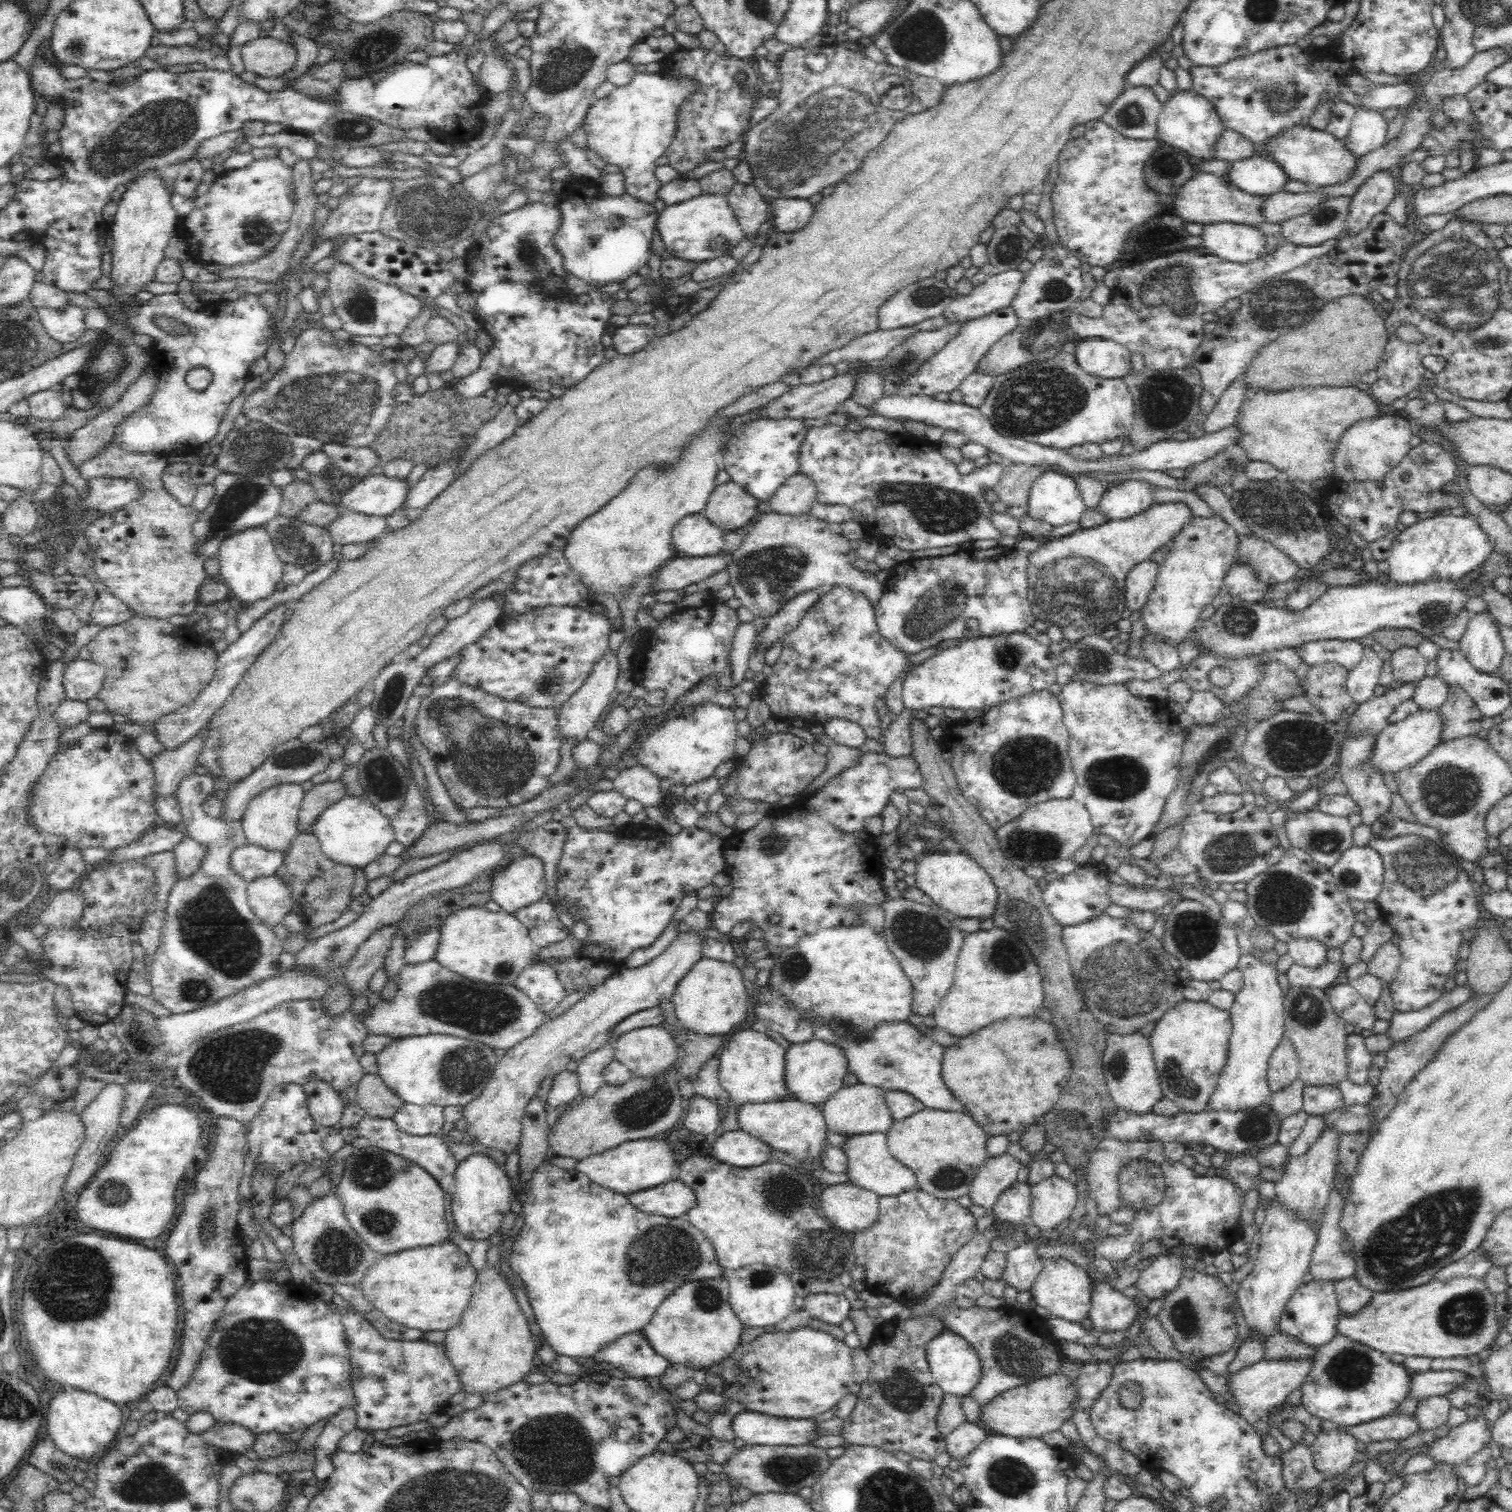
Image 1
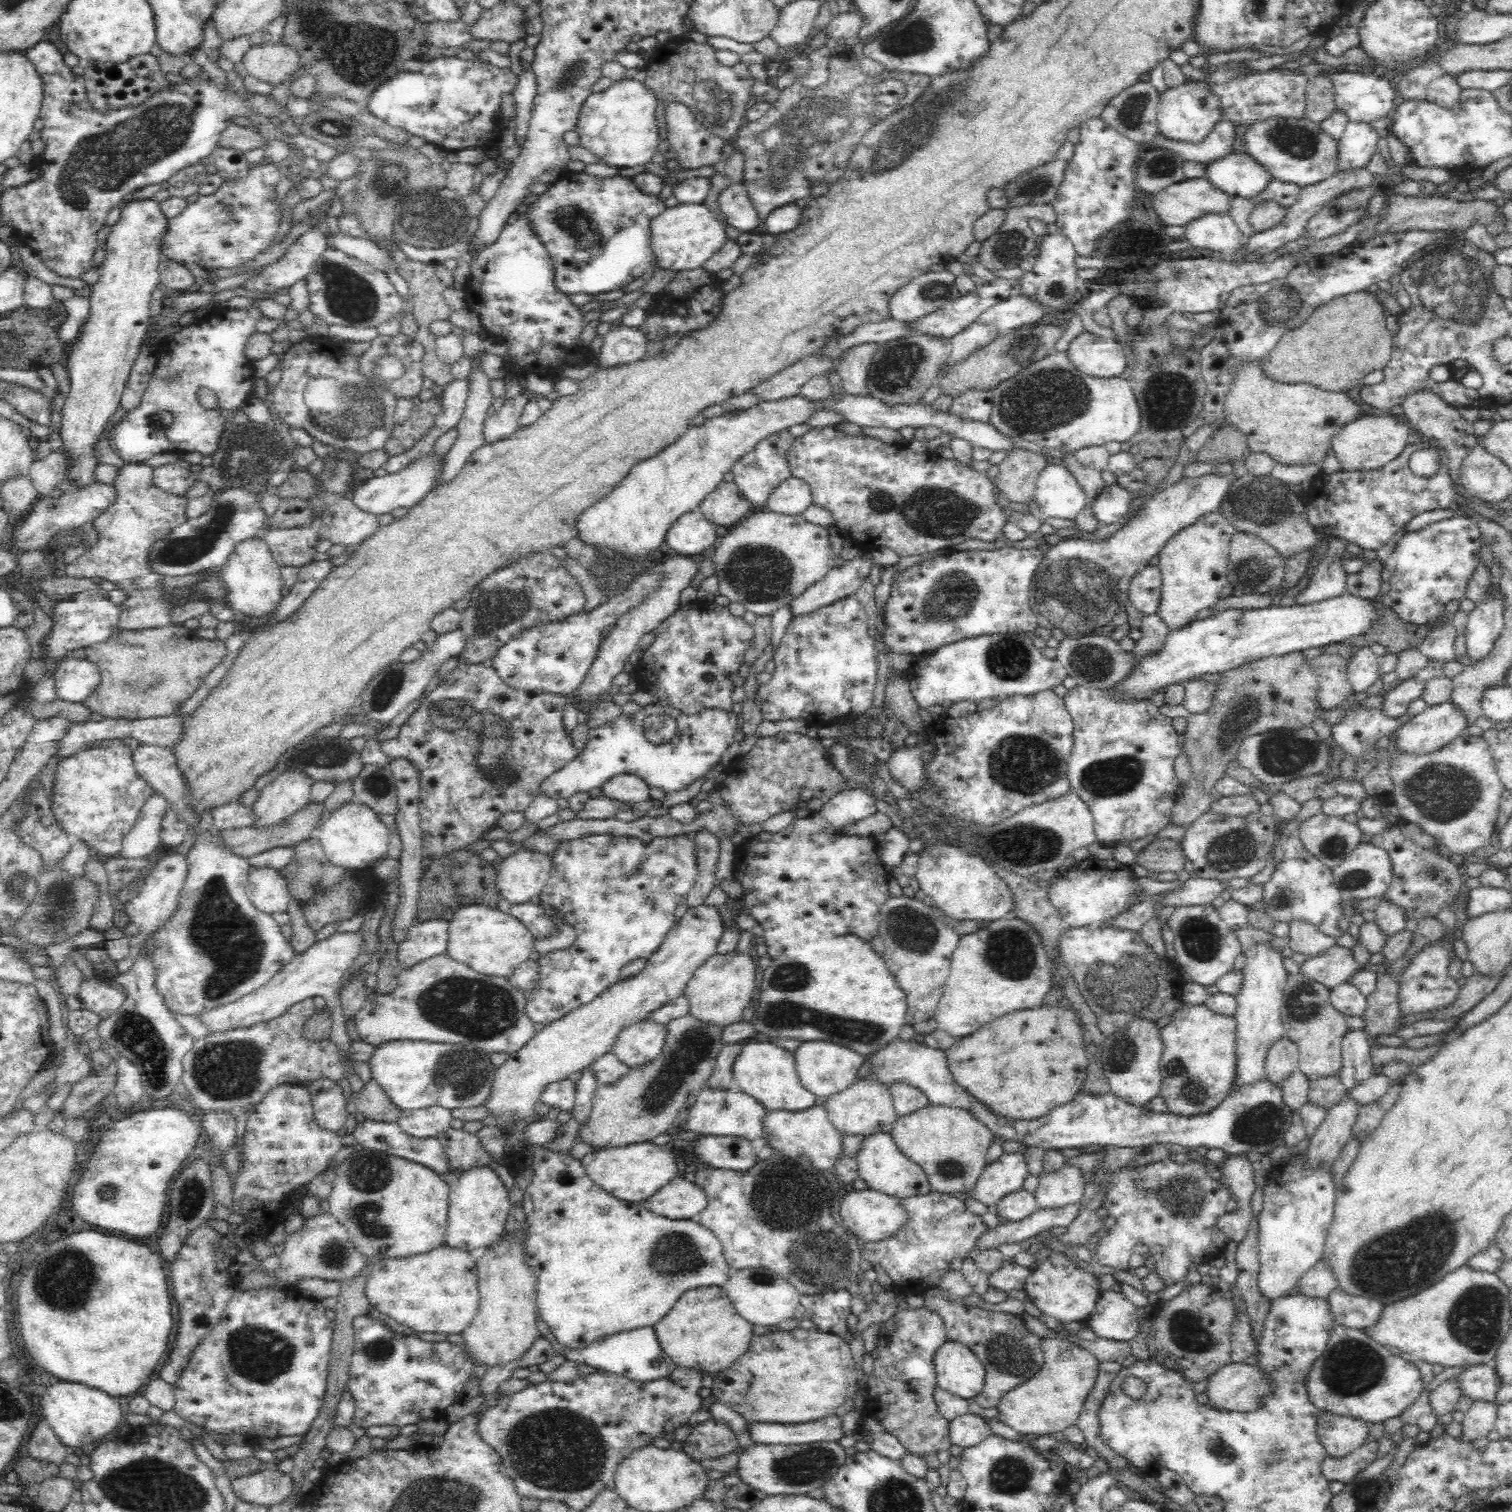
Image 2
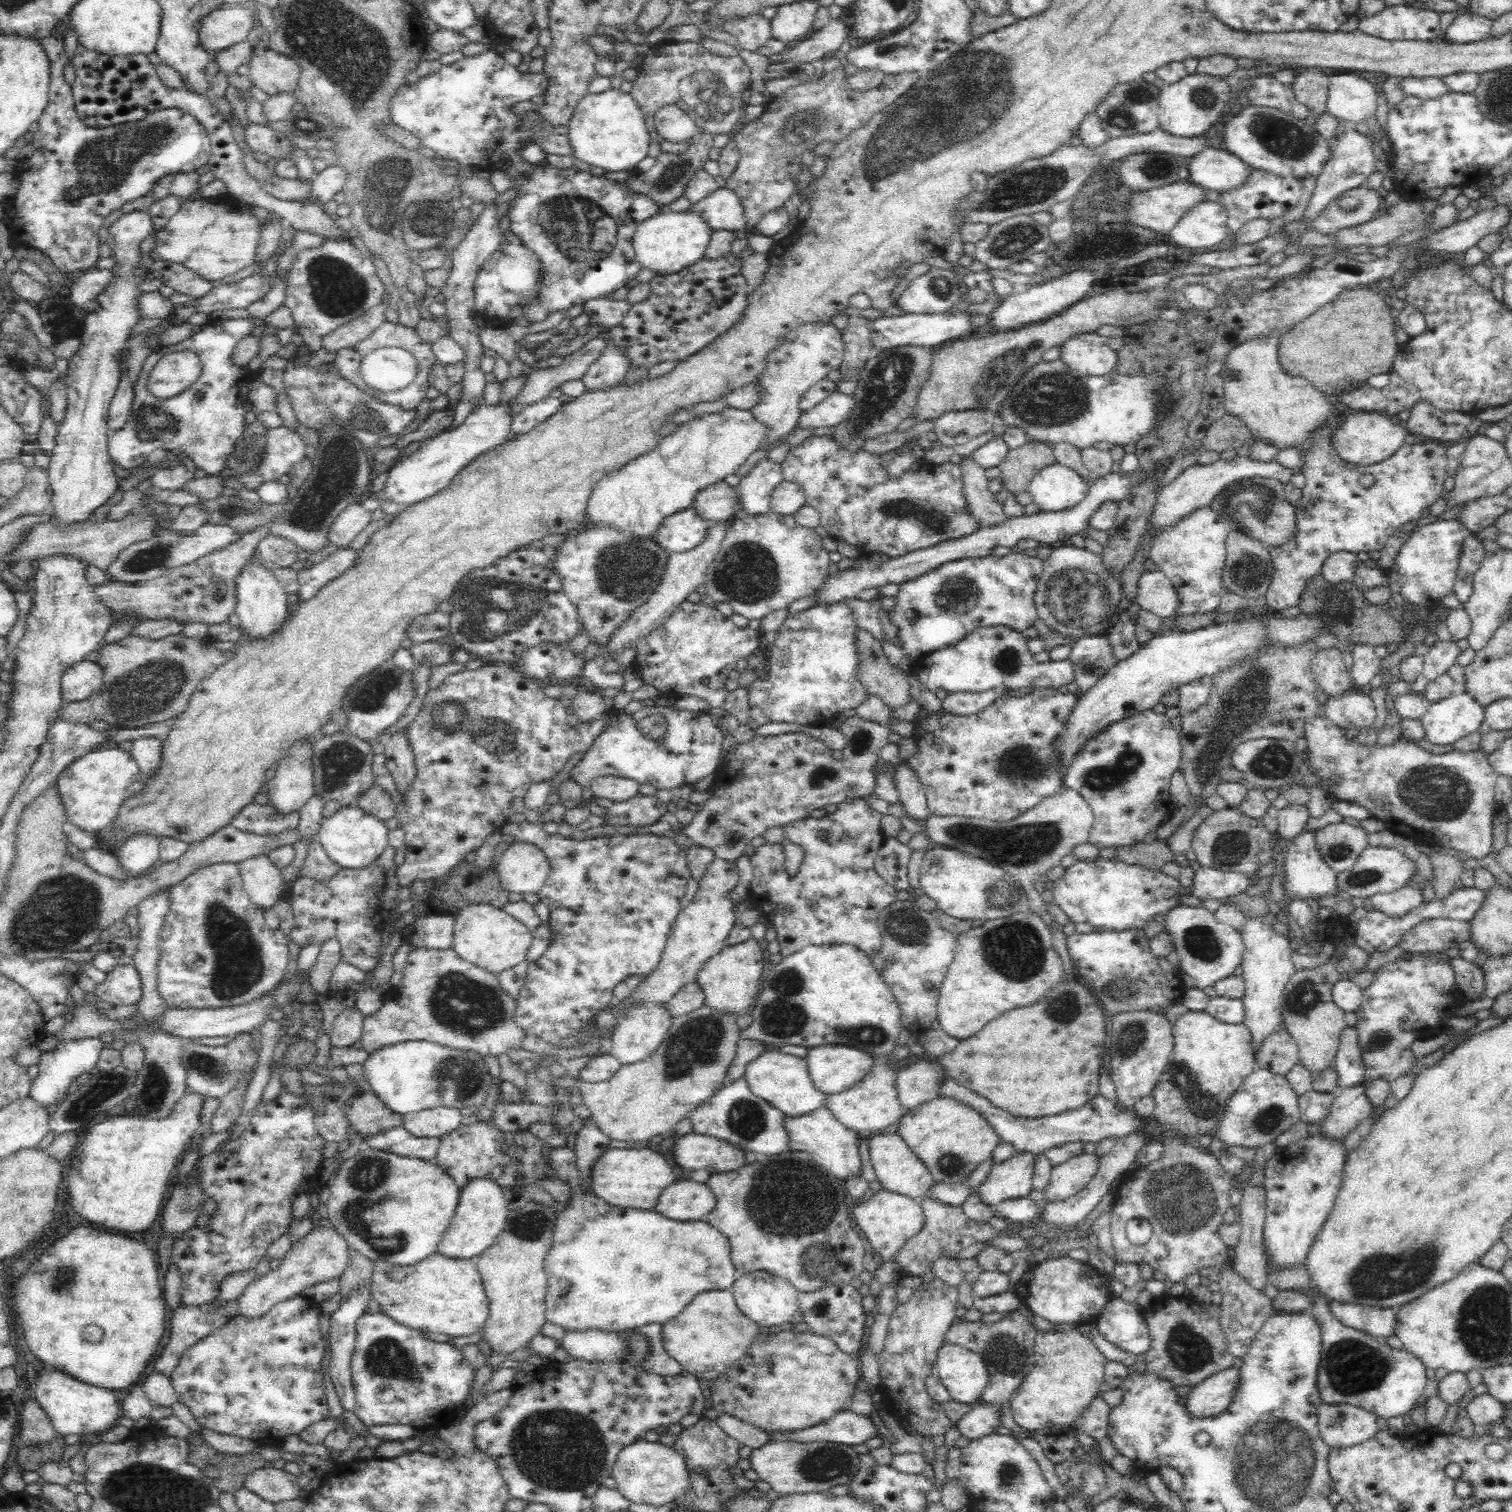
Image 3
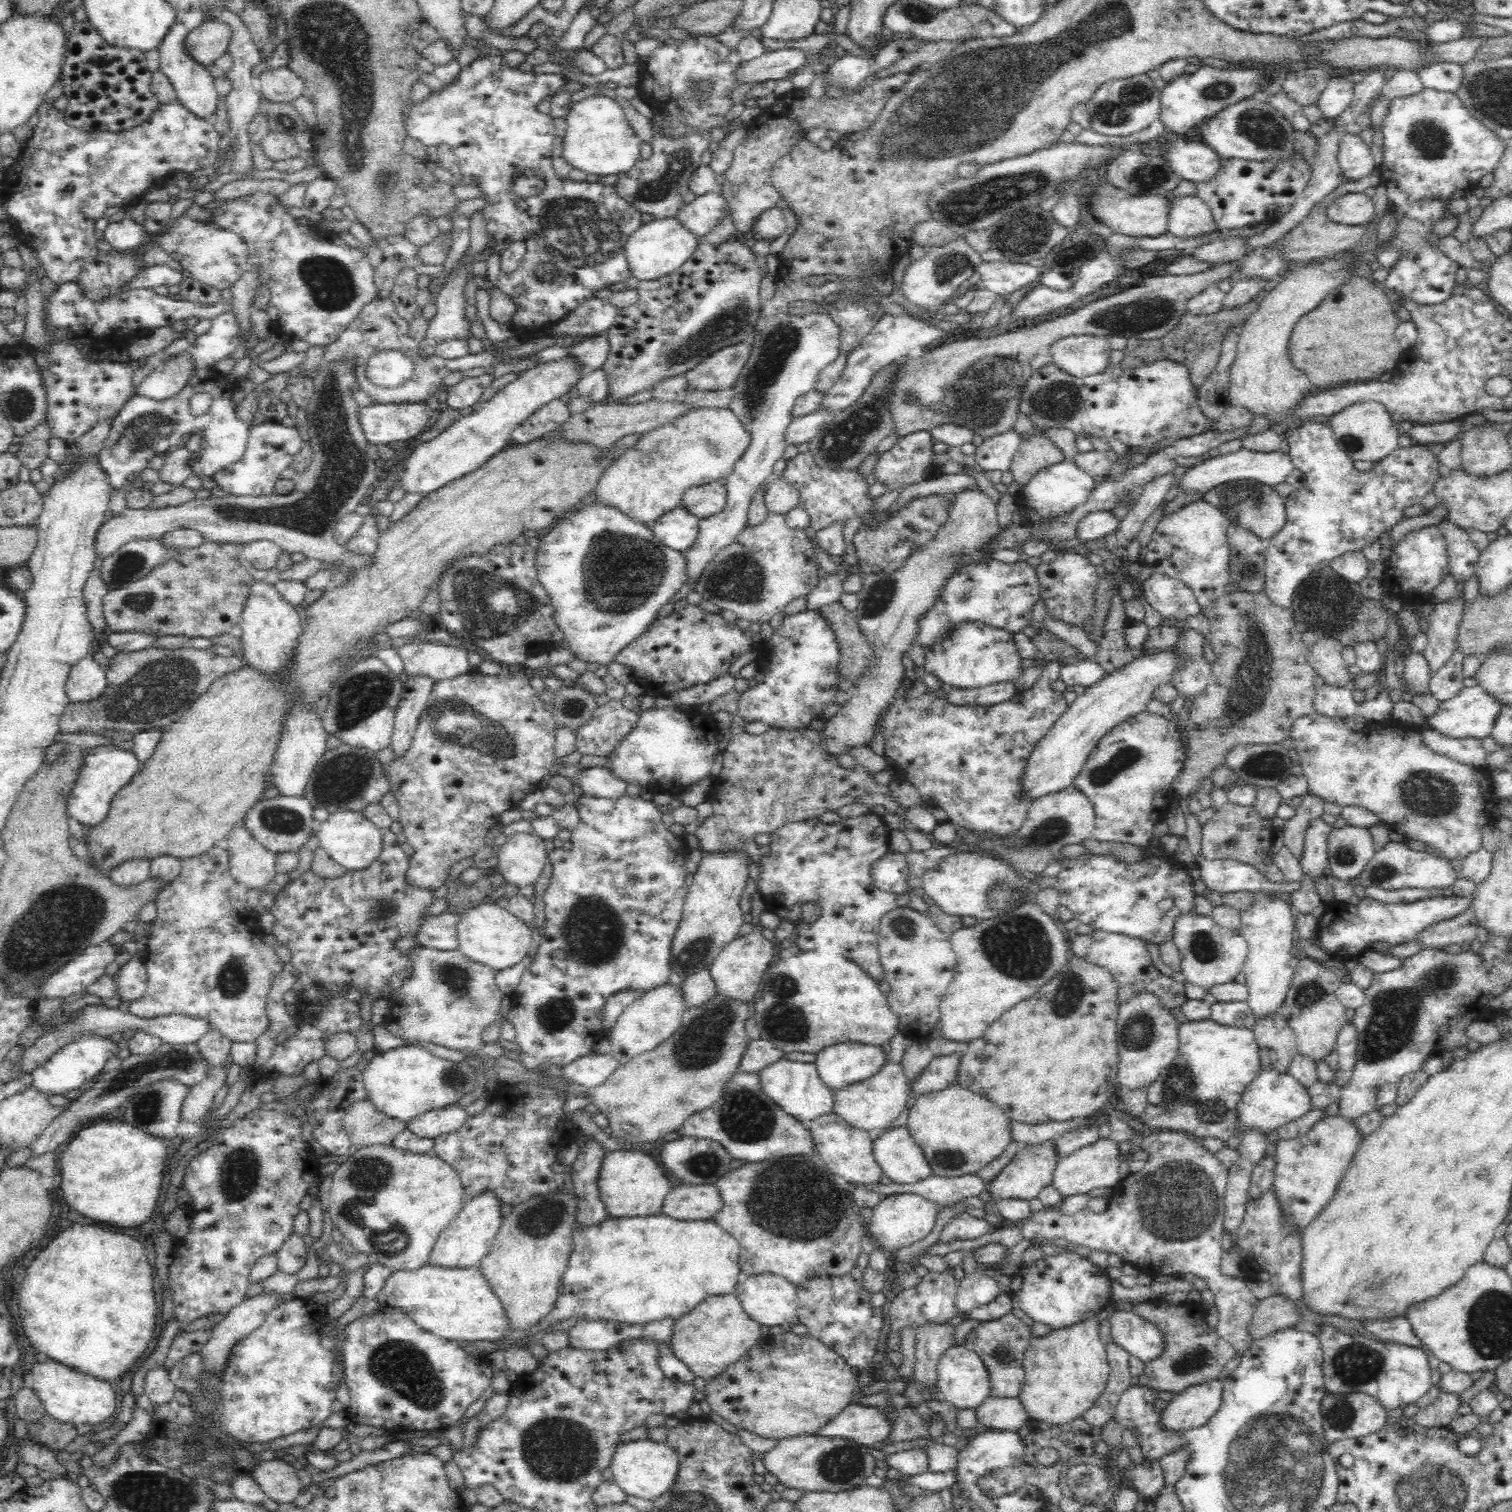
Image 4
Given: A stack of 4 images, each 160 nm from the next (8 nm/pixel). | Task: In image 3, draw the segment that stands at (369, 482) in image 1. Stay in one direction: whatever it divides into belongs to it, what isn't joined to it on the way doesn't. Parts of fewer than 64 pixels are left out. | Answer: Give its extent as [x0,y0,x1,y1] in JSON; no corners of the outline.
[359,402,513,512]

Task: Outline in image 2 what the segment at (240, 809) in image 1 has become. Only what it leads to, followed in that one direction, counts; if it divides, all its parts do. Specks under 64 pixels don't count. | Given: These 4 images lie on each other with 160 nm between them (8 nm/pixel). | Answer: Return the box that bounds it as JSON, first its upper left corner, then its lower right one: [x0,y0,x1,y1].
[252,734,362,791]

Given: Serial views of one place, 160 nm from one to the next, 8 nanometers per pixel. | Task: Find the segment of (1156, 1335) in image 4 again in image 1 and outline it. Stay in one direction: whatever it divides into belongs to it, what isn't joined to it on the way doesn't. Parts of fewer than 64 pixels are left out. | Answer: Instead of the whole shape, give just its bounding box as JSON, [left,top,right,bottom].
[1087,1283,1136,1332]

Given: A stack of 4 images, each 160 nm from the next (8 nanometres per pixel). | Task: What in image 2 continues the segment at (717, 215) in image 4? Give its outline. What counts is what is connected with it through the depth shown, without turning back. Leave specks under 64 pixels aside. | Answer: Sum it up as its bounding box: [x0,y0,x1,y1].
[718,183,761,233]

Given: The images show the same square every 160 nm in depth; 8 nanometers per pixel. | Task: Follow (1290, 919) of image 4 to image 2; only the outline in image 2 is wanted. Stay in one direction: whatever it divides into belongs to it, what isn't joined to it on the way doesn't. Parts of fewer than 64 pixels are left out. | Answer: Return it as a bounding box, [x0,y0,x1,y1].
[1230,943,1288,1092]

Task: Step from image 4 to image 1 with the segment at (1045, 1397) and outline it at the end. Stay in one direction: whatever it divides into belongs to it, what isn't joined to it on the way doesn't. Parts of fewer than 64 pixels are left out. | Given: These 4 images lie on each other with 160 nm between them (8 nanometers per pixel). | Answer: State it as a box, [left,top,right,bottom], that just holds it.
[980,1370,1077,1438]

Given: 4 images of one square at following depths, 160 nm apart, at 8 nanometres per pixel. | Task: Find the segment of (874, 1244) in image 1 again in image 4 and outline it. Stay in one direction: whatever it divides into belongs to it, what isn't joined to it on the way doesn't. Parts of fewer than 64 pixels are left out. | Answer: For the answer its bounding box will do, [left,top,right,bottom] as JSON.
[936,1212,992,1244]

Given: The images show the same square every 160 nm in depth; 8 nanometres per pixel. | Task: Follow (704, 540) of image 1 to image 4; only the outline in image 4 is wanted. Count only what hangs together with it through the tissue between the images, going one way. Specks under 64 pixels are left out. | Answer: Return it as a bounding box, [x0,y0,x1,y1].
[650,506,699,551]

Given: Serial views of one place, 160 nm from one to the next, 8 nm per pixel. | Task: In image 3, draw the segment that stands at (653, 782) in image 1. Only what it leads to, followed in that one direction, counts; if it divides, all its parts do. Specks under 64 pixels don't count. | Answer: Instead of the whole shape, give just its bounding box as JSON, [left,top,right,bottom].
[589,775,640,802]

